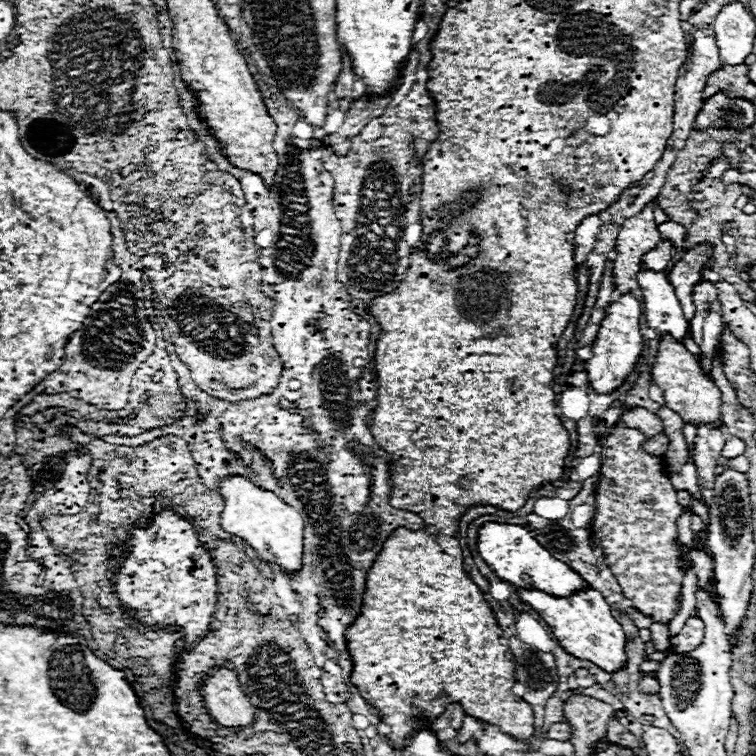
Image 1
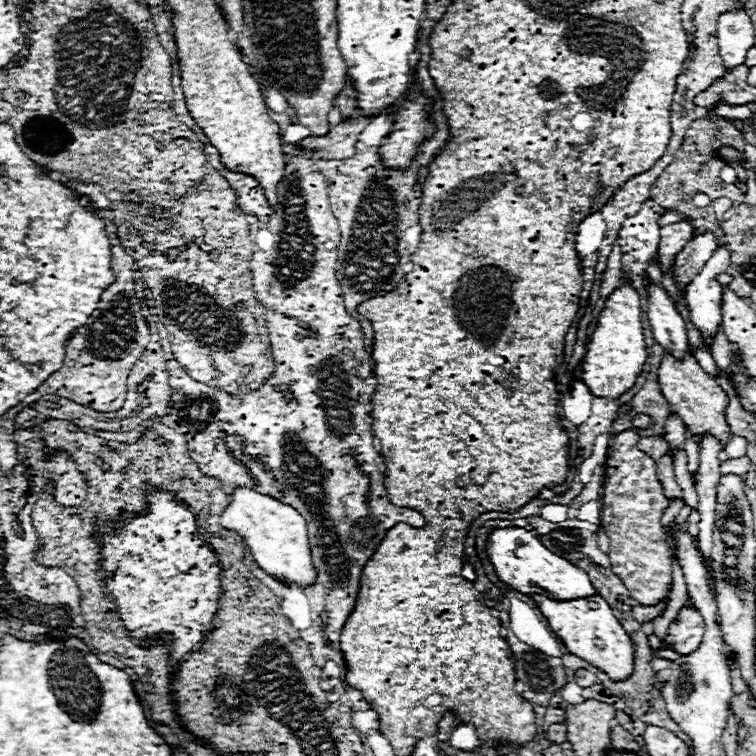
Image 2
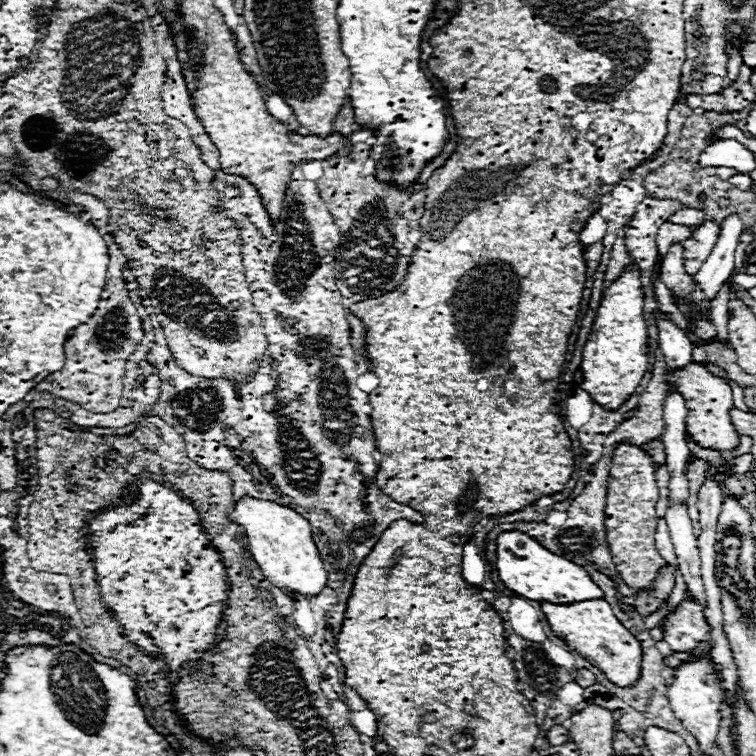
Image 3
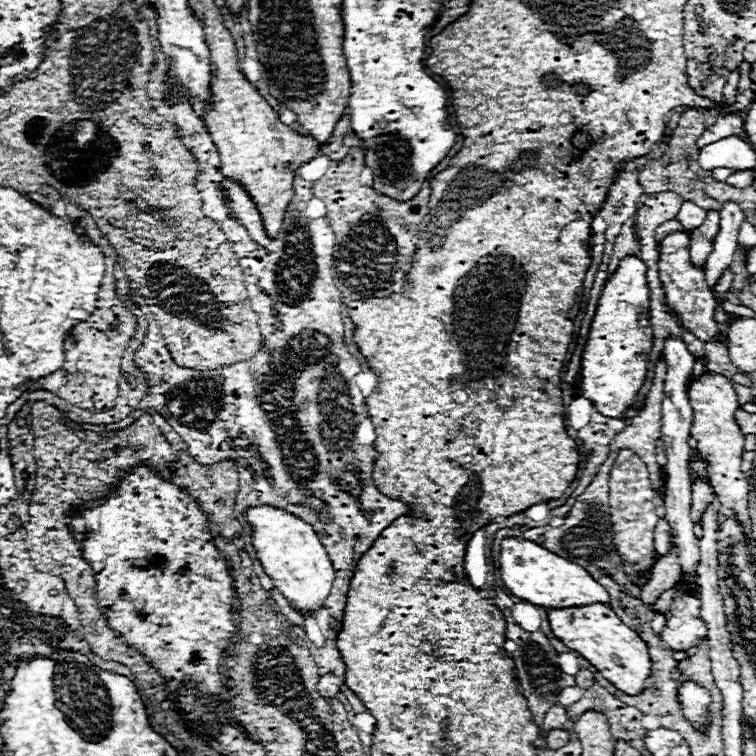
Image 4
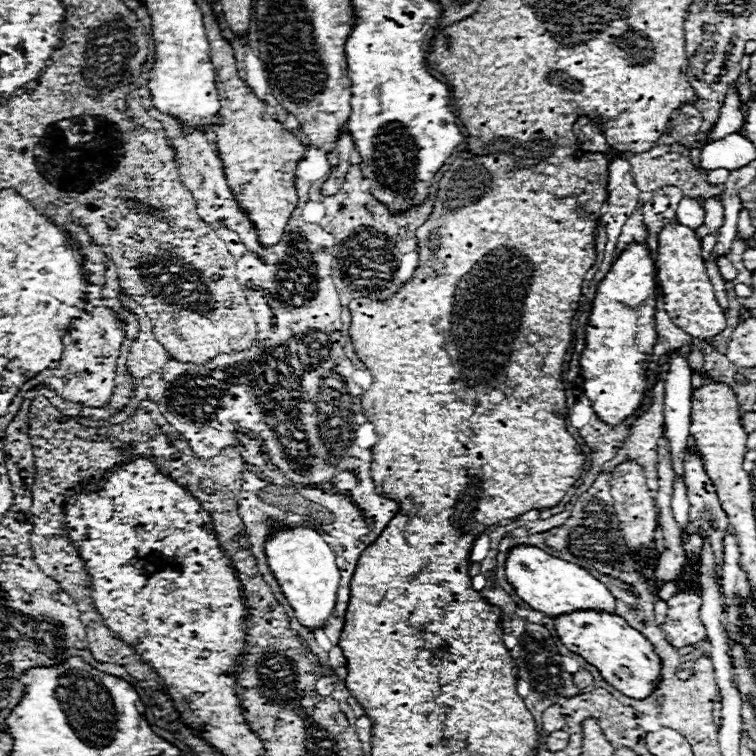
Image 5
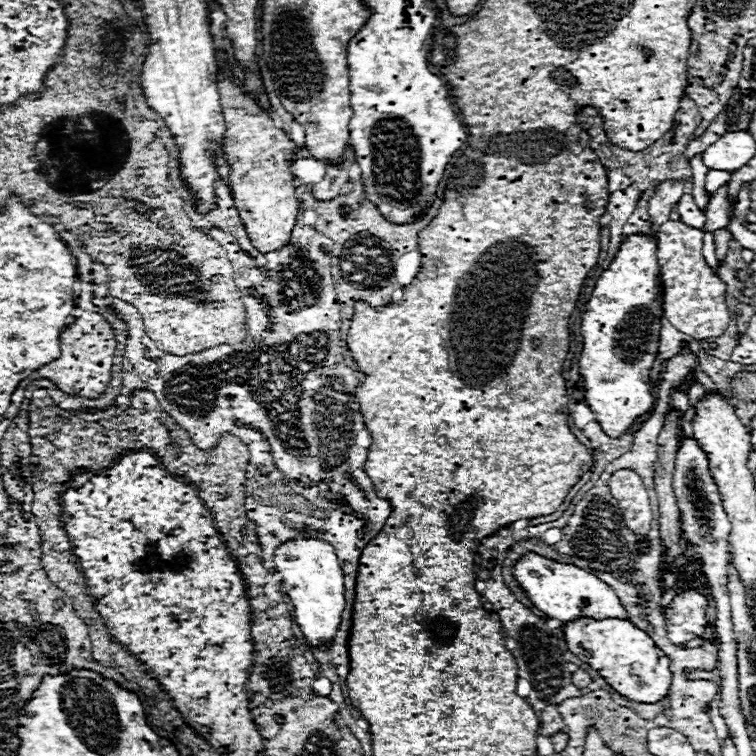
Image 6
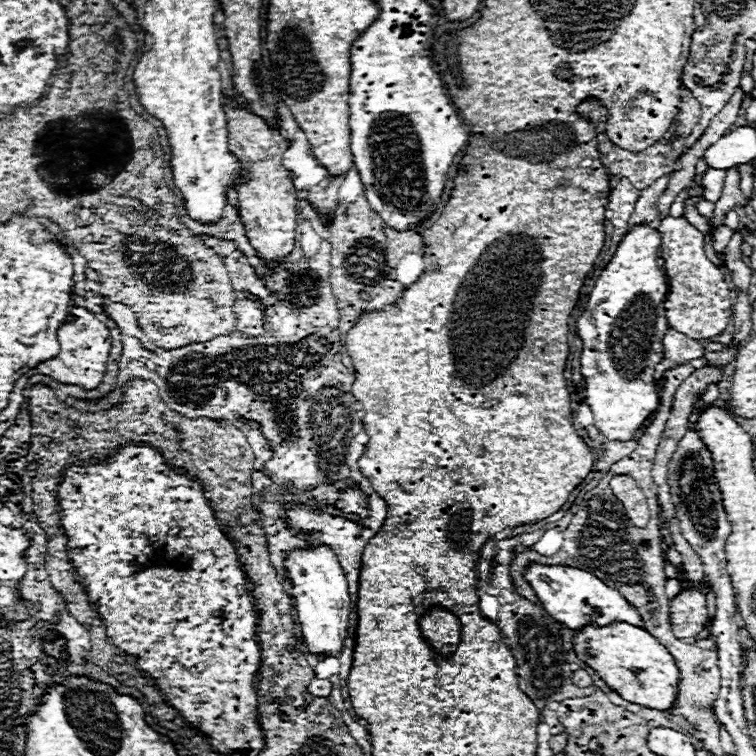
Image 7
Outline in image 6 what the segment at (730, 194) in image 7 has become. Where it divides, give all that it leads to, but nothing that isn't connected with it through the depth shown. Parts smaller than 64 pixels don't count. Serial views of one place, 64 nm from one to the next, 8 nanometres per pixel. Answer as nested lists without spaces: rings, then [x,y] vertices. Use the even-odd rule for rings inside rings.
[[[728,184],[722,186],[714,198],[710,198],[710,206],[706,210],[706,232],[714,232],[718,228],[726,228],[728,224],[728,210],[730,210],[730,194],[728,194]]]

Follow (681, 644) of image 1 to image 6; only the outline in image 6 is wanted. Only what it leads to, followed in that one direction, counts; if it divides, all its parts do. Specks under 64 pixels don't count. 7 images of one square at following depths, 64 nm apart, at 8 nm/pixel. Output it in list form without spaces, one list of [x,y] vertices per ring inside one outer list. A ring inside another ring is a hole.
[[[686,590],[674,596],[666,612],[666,630],[674,644],[686,644],[688,640],[702,636],[706,630],[706,606],[708,598],[696,590]]]

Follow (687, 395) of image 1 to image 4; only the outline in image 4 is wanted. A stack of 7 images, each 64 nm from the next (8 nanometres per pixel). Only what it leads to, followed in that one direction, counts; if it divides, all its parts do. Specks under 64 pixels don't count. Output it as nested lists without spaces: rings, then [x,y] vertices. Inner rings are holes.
[[[704,372],[698,380],[690,380],[688,400],[694,410],[690,436],[698,442],[696,452],[700,460],[708,462],[708,480],[714,486],[722,508],[730,510],[728,514],[734,514],[738,516],[738,520],[742,520],[742,528],[746,528],[746,544],[750,544],[750,552],[752,552],[754,538],[752,538],[752,522],[750,522],[750,510],[748,510],[750,488],[748,488],[746,474],[740,470],[742,452],[744,452],[744,434],[738,428],[734,418],[734,412],[738,410],[738,396],[734,392],[734,386],[728,378],[720,374]]]

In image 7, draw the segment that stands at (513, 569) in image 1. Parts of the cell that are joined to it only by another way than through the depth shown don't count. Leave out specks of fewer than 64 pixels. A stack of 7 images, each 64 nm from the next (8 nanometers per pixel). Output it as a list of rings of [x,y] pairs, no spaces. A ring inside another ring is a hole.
[[[530,564],[524,572],[526,580],[538,594],[544,610],[558,622],[566,624],[570,630],[584,628],[586,624],[594,626],[606,626],[612,624],[614,620],[626,620],[626,624],[638,624],[644,628],[644,622],[634,610],[634,606],[614,588],[606,586],[600,578],[594,574],[572,568],[572,566],[542,566],[542,564]]]

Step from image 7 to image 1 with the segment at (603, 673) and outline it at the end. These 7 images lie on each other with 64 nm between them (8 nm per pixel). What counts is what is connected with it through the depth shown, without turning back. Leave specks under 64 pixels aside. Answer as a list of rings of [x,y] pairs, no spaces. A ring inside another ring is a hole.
[[[588,588],[586,592],[578,592],[568,598],[554,598],[544,592],[534,590],[518,590],[522,602],[530,604],[542,620],[554,632],[558,644],[572,656],[594,662],[598,668],[606,672],[618,672],[626,664],[626,634],[622,626],[612,618],[610,606],[600,592]]]

